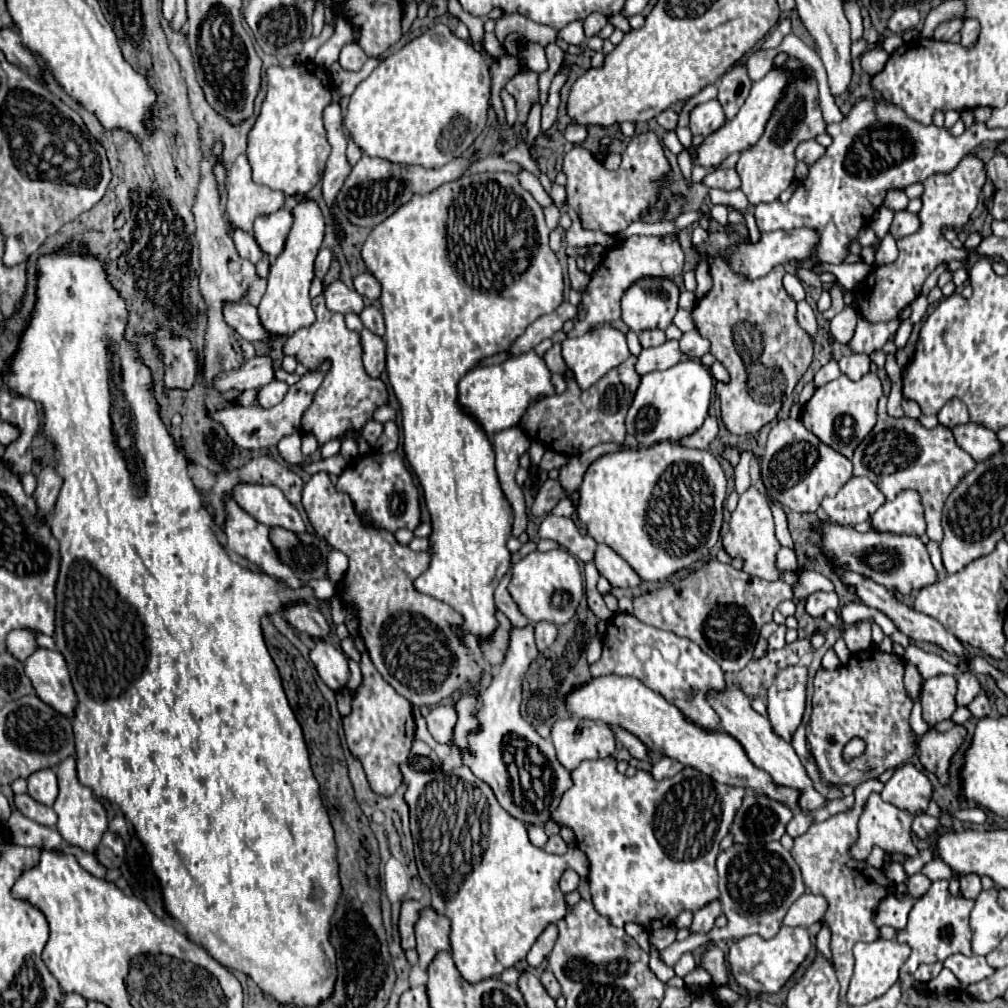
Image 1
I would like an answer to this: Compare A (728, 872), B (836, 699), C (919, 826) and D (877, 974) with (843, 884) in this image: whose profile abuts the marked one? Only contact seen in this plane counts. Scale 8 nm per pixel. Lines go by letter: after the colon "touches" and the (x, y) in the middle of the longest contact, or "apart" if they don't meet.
A: touches (799, 869)
B: touches (866, 780)
C: apart
D: touches (854, 963)

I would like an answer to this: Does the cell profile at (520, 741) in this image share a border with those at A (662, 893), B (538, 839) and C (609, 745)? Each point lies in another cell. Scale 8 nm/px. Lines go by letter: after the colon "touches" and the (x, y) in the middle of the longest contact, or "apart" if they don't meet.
A: touches (562, 794)
B: touches (535, 824)
C: touches (556, 755)

